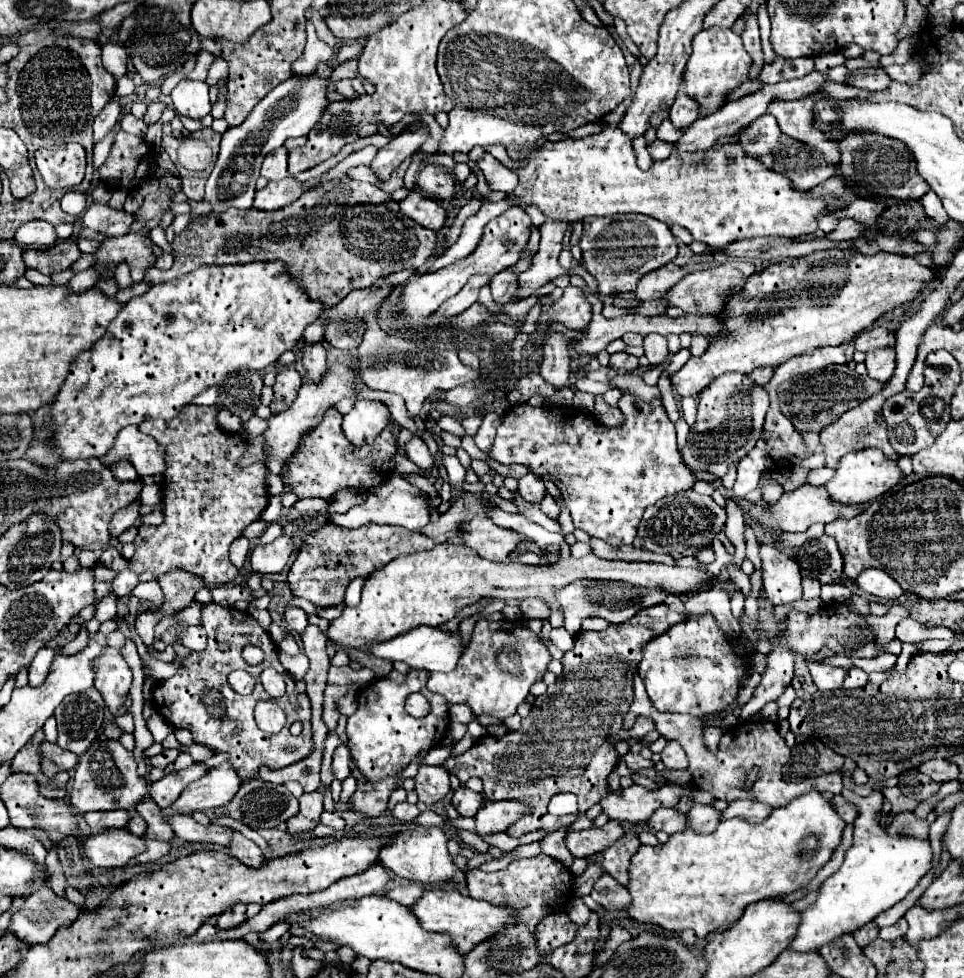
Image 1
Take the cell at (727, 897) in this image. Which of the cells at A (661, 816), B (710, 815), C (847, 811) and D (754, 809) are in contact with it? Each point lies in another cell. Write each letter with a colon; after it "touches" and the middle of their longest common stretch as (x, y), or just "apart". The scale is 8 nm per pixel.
A: touches (678, 832)
B: touches (703, 833)
C: touches (837, 811)
D: touches (747, 819)

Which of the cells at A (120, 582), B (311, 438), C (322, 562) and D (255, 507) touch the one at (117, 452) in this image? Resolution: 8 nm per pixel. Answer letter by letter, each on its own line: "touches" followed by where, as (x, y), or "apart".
A: apart
B: apart
C: apart
D: touches (156, 442)

